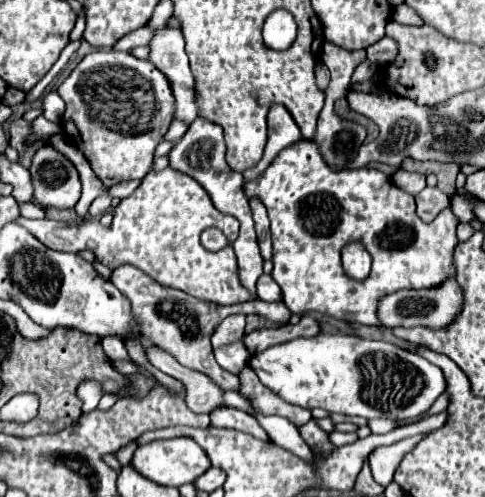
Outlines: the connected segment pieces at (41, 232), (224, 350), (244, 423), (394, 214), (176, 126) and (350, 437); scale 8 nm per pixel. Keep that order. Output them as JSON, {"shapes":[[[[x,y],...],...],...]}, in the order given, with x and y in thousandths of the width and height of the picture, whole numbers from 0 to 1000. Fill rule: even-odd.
{"shapes":[[[[351,336],[334,344],[309,344],[289,368],[289,376],[235,421],[235,441],[227,457],[210,457],[202,445],[173,445],[169,453],[136,453],[128,445],[103,441],[49,441],[37,437],[33,449],[54,457],[78,485],[111,505],[161,509],[186,501],[198,521],[219,537],[239,541],[256,529],[280,533],[326,569],[342,577],[371,581],[396,598],[478,614],[524,602],[491,561],[487,513],[478,489],[491,477],[491,441],[454,429],[425,380],[396,356],[359,344]],[[429,457],[454,461],[470,477],[470,493],[458,505],[429,505],[412,489],[412,469]]],[[[487,686],[487,690],[474,690],[474,694],[462,694],[454,702],[441,702],[445,710],[445,726],[454,738],[462,738],[466,746],[491,755],[495,742],[511,730],[515,722],[515,706],[503,698],[499,686]]],[[[449,819],[449,827],[437,827],[433,831],[433,843],[437,843],[437,855],[441,859],[491,863],[491,867],[515,871],[528,883],[557,887],[553,875],[548,875],[548,867],[536,859],[536,851],[524,839],[515,839],[511,831],[495,827],[495,823],[482,823],[482,819]]],[[[614,284],[590,300],[581,300],[557,336],[528,360],[503,372],[507,396],[532,392],[553,421],[557,437],[557,465],[561,465],[561,561],[581,581],[581,606],[590,618],[610,630],[627,634],[639,626],[656,626],[705,642],[718,650],[751,650],[751,654],[784,654],[775,638],[775,610],[784,598],[812,590],[821,581],[874,581],[907,573],[924,553],[936,553],[932,509],[944,489],[940,481],[940,453],[944,441],[936,429],[915,421],[891,449],[874,449],[858,433],[854,396],[829,380],[821,380],[804,360],[763,336],[746,340],[705,340],[685,344],[672,336],[656,296],[643,284]],[[742,485],[755,505],[767,513],[767,545],[755,565],[722,561],[701,525],[701,505],[709,493]]],[[[355,243],[355,252],[351,252],[351,264],[342,264],[342,272],[338,272],[338,280],[334,284],[367,284],[379,268],[384,268],[384,260],[388,260],[388,252],[379,247],[371,247],[371,243]]],[[[689,867],[680,875],[680,887],[689,891],[695,899],[724,893],[738,883],[738,875],[734,869],[699,869]]]]}

